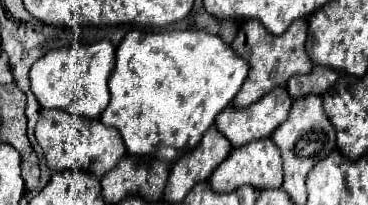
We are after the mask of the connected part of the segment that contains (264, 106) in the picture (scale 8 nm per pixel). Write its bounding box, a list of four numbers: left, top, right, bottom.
[215,86,293,148]

